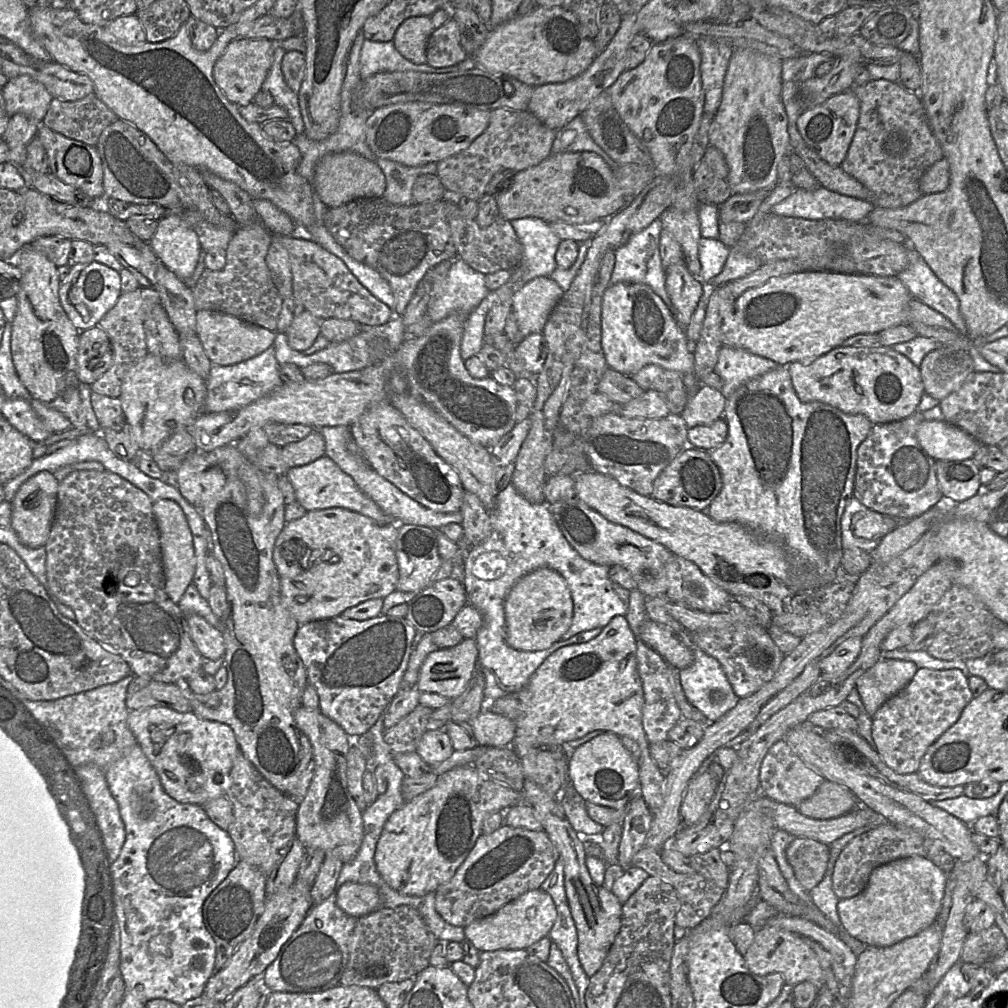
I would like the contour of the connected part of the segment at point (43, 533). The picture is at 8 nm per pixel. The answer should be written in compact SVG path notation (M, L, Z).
M40 471L27 479L11 501L11 527L20 542L29 548L44 546L54 518L59 481L49 471Z

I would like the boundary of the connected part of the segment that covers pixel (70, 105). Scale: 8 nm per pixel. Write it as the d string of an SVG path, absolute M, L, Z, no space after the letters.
M92 93L77 101L53 99L42 125L68 138L97 146L103 131L118 119Z

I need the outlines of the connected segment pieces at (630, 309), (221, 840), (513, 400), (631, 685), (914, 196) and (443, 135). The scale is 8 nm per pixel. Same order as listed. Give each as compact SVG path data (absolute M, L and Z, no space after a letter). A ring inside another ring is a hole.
M617 283L609 285L602 298L601 346L609 368L632 376L644 366L655 364L681 375L694 374L694 357L685 332L677 324L672 309L646 284Z
M138 743L134 745L134 747L132 747L122 758L110 765L110 767L105 771L105 777L110 792L118 803L120 816L124 822L126 831L125 842L121 852L116 861L112 863L111 867L114 880L116 913L120 926L120 969L126 986L126 991L144 1003L153 999L165 999L182 1007L187 1000L199 997L204 993L208 980L215 973L216 945L212 936L205 927L202 907L206 898L227 877L229 872L238 862L233 840L227 831L222 830L209 819L202 806L181 803L170 797L165 792L157 772Z
M451 314L434 322L423 335L406 338L394 353L405 367L414 397L431 406L472 441L491 448L517 424L519 403L512 387L503 386L490 376L477 379L468 373L460 353L465 317Z
M614 616L601 629L598 636L585 643L558 649L538 667L522 689L492 700L486 707L492 712L509 718L515 724L515 738L510 746L520 760L530 750L561 749L564 743L580 739L595 730L612 732L618 737L626 736L633 739L640 748L637 761L639 767L637 792L653 812L663 805L665 772L662 772L651 758L650 743L642 726L644 693L637 669L637 640L625 616Z
M884 79L873 80L864 85L854 84L850 90L859 99L860 115L841 168L870 191L875 206L896 209L915 202L923 195L919 186L921 177L935 162L944 158L942 148L928 123L920 96L907 91L897 82Z
M420 101L380 107L366 121L366 140L380 158L406 166L437 163L466 148L487 129L490 110L463 105L435 104Z

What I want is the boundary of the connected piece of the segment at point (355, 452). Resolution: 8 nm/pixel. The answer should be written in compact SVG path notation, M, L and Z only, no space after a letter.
M324 426L318 428L326 444L325 455L331 458L347 475L349 475L360 490L373 500L383 512L392 518L396 524L414 524L440 529L450 523L462 524L460 512L439 513L428 509L402 492L393 483L381 476L364 458L362 452L354 441L349 426Z

